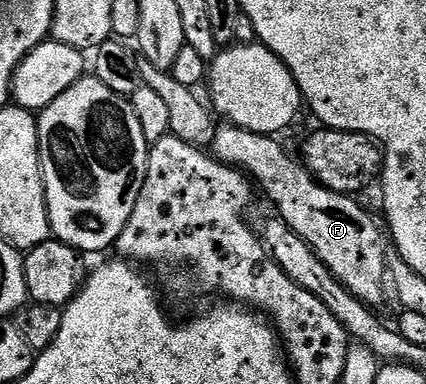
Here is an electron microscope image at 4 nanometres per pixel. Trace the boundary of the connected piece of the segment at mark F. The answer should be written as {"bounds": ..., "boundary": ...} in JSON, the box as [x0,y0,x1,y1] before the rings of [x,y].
{"bounds":[215,126,389,309],"boundary":[[[216,126],[215,158],[242,169],[279,206],[278,218],[288,224],[312,248],[336,278],[363,304],[379,309],[383,303],[383,282],[389,279],[389,252],[383,248],[385,231],[358,203],[359,199],[331,192],[311,175],[298,158],[287,155],[278,138],[258,135],[249,129]]]}

